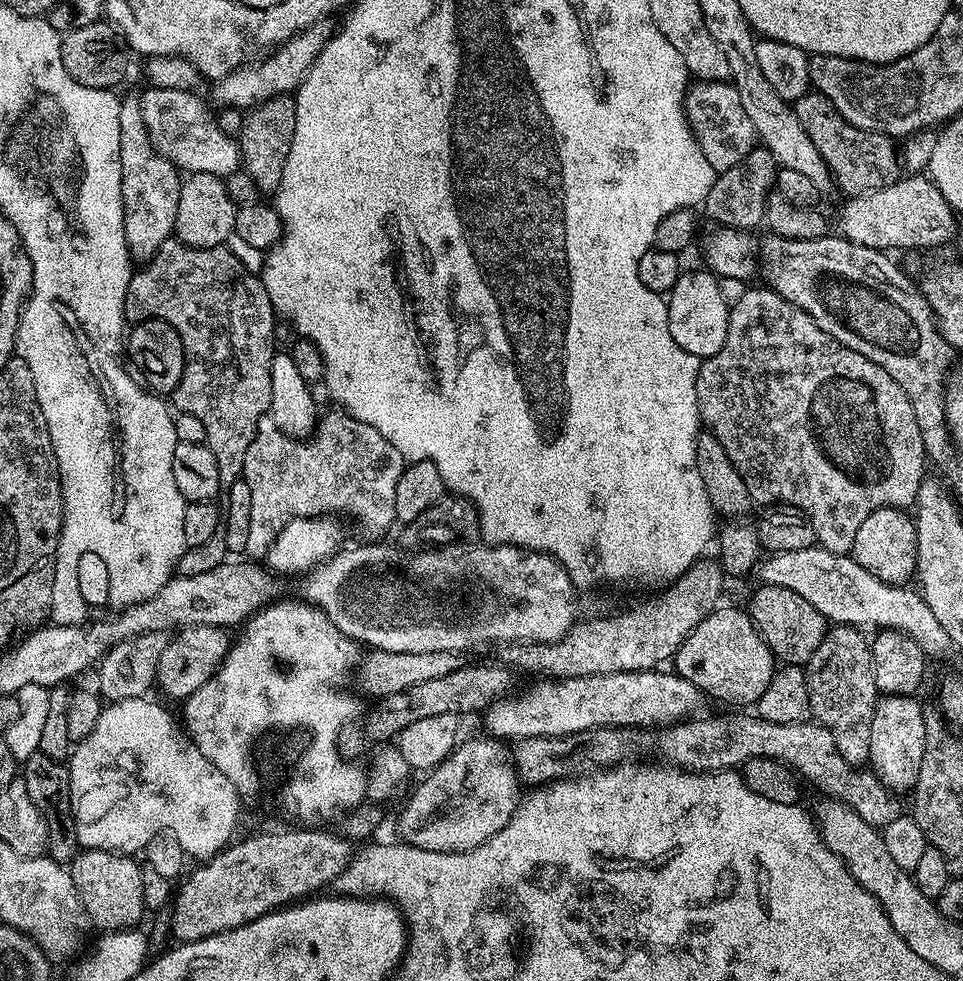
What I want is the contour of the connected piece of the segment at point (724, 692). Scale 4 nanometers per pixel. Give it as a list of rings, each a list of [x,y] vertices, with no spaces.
[[[717,607],[715,612],[694,626],[694,630],[676,651],[674,671],[691,682],[697,692],[705,697],[713,696],[728,704],[752,706],[762,690],[770,686],[770,678],[776,672],[778,661],[747,611],[743,607],[724,607]]]

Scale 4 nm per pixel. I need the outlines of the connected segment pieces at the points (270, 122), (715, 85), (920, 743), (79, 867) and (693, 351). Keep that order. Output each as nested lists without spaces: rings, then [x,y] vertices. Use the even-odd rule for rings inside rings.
[[[295,95],[271,96],[255,105],[243,117],[238,135],[238,147],[243,171],[248,172],[260,194],[275,194],[282,182],[286,158],[290,154],[290,142],[294,142],[296,121]]]
[[[706,80],[693,83],[684,97],[684,114],[688,117],[688,124],[696,135],[702,154],[706,154],[706,162],[710,162],[717,174],[745,160],[757,147],[754,124],[747,117],[742,98],[738,98],[738,90],[731,82]]]
[[[915,695],[884,696],[877,699],[874,718],[870,722],[870,754],[868,764],[889,792],[901,794],[915,789],[918,770],[922,766],[924,750],[928,746],[930,731],[924,721],[924,708]]]
[[[93,848],[81,851],[70,865],[72,881],[80,895],[84,915],[100,930],[132,930],[146,915],[142,894],[142,868],[131,855],[103,852]]]
[[[707,270],[701,272],[681,271],[678,282],[674,282],[671,292],[667,293],[668,321],[670,322],[670,334],[674,334],[674,342],[686,349],[691,356],[706,357],[718,354],[726,342],[726,330],[728,329],[728,305],[722,298],[719,279]]]

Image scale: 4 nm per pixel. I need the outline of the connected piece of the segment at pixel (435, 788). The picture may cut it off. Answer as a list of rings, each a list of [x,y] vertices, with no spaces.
[[[468,740],[449,753],[447,760],[443,760],[437,768],[431,769],[428,776],[412,792],[412,797],[404,804],[400,812],[399,839],[405,845],[421,852],[469,852],[482,842],[486,842],[512,817],[518,803],[516,784],[518,773],[510,763],[509,757],[499,748],[497,741]]]

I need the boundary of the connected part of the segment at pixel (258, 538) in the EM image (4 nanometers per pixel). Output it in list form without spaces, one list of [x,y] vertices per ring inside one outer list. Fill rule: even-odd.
[[[332,410],[328,417],[321,419],[316,425],[316,431],[312,433],[308,439],[293,438],[287,436],[285,432],[281,432],[277,428],[276,423],[271,418],[265,419],[261,423],[259,432],[256,437],[250,442],[250,448],[246,450],[246,464],[244,466],[244,474],[242,479],[247,482],[250,488],[250,532],[246,534],[246,546],[244,552],[247,555],[252,555],[252,558],[267,557],[268,552],[272,548],[272,544],[276,541],[276,535],[283,530],[286,525],[292,520],[307,520],[309,518],[325,518],[331,512],[341,512],[344,516],[349,516],[352,520],[357,520],[366,531],[369,532],[369,537],[380,538],[384,531],[391,524],[397,523],[396,519],[396,503],[394,502],[394,494],[398,490],[398,478],[402,478],[406,462],[402,458],[402,454],[398,454],[398,450],[394,450],[394,446],[390,446],[390,442],[386,442],[386,438],[382,434],[378,434],[378,430],[374,430],[374,426],[366,426],[366,422],[358,422],[353,416],[348,415],[343,410]]]

